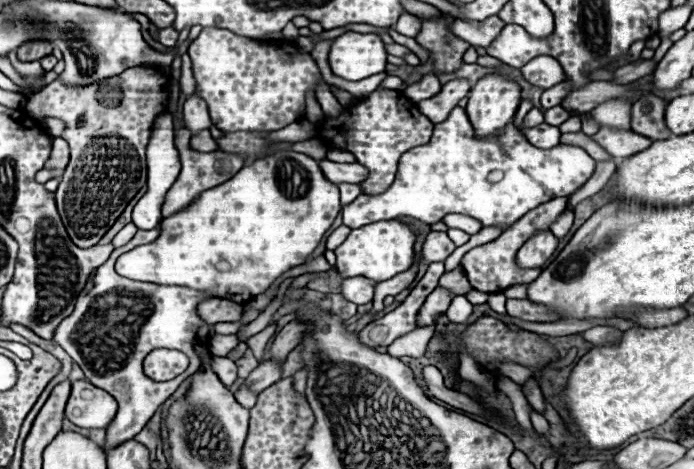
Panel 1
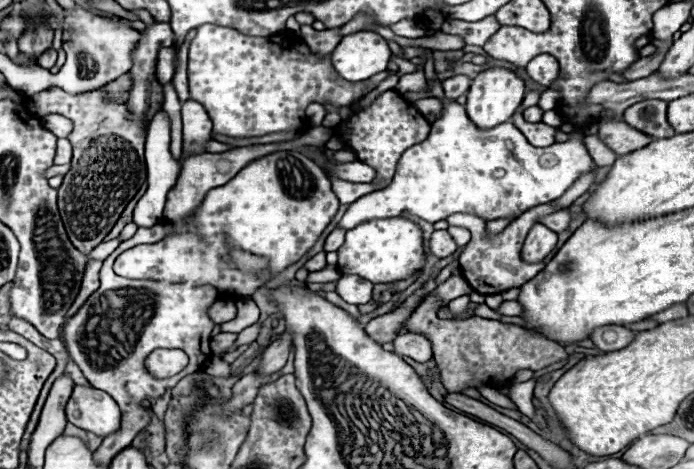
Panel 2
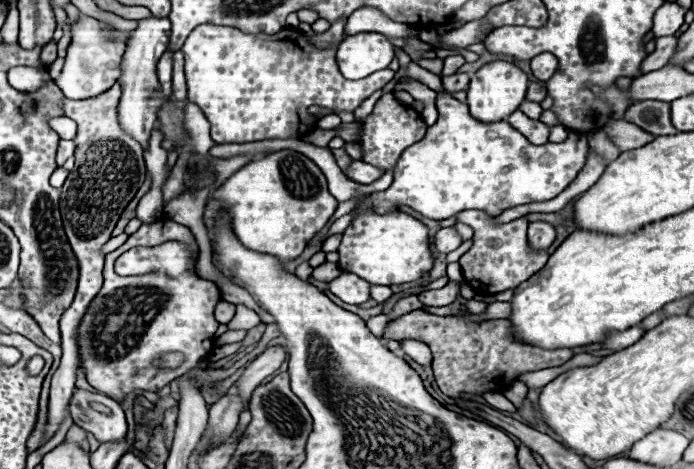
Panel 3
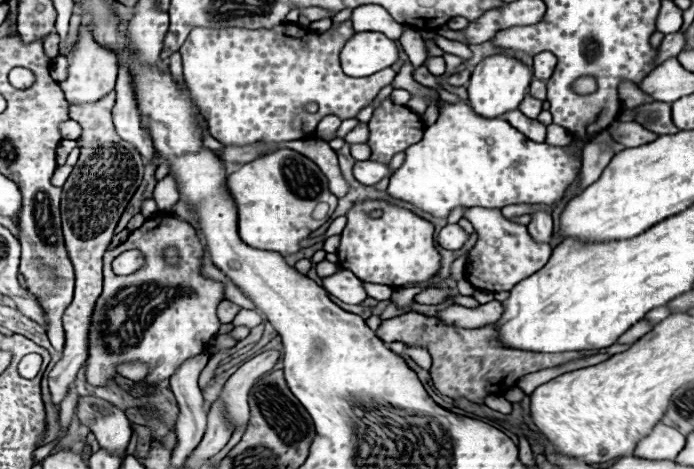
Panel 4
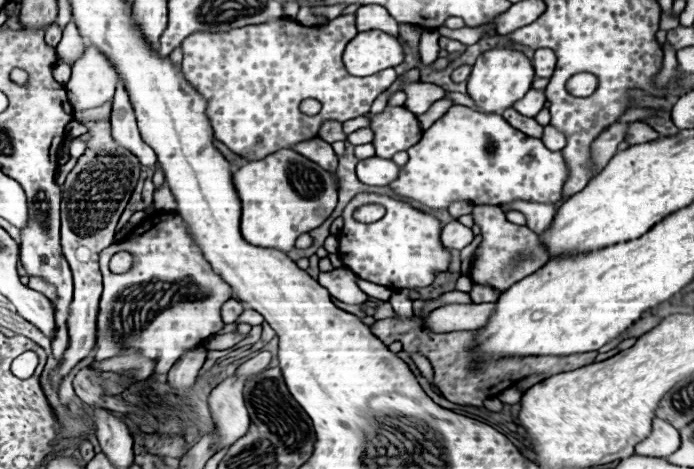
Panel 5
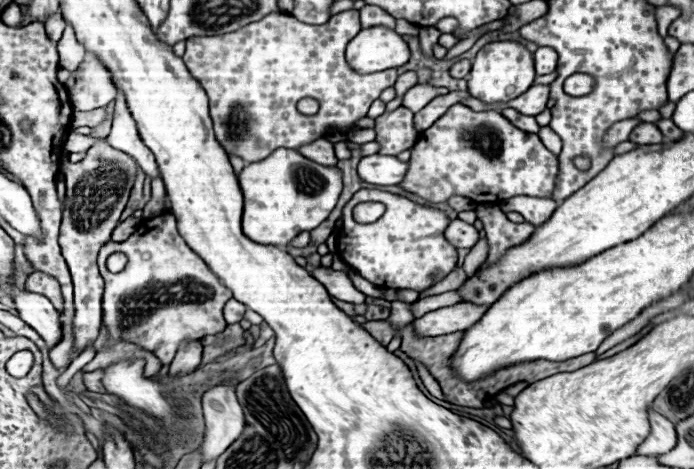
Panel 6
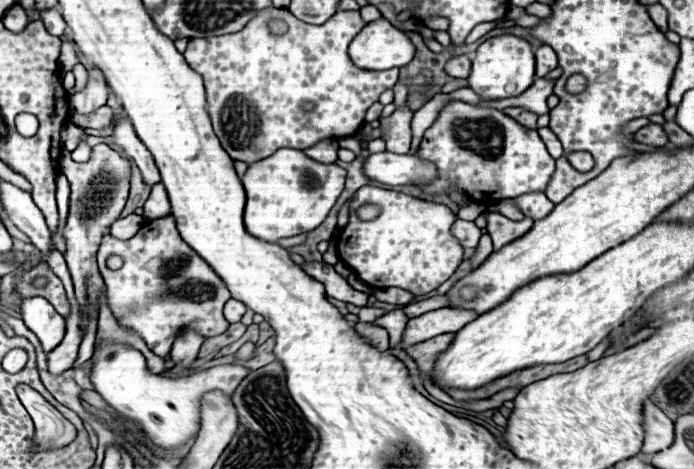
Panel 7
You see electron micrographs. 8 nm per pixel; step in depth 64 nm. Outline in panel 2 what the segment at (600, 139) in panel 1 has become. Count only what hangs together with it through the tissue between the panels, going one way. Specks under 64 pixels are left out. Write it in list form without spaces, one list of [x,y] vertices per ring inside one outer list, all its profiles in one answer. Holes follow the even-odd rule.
[[[600,122],[600,138],[618,154],[628,154],[634,152],[638,148],[644,148],[652,142],[652,138],[644,136],[644,132],[636,132],[636,128],[632,128],[630,124],[624,122]]]

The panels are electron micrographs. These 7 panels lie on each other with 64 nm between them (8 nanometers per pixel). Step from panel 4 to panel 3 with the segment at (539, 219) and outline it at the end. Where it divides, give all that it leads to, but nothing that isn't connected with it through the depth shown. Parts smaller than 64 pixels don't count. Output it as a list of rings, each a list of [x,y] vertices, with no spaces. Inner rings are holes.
[[[530,222],[528,226],[528,242],[534,250],[546,250],[554,242],[556,232],[548,222]]]

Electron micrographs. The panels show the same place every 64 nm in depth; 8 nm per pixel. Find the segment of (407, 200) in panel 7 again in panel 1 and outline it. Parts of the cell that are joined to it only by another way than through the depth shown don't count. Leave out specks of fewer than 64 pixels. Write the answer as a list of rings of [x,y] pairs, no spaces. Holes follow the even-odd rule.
[[[380,220],[360,228],[354,228],[348,238],[334,250],[336,252],[336,270],[342,278],[364,276],[376,282],[390,280],[392,276],[406,272],[414,264],[414,244],[416,234],[412,228],[400,220]]]

